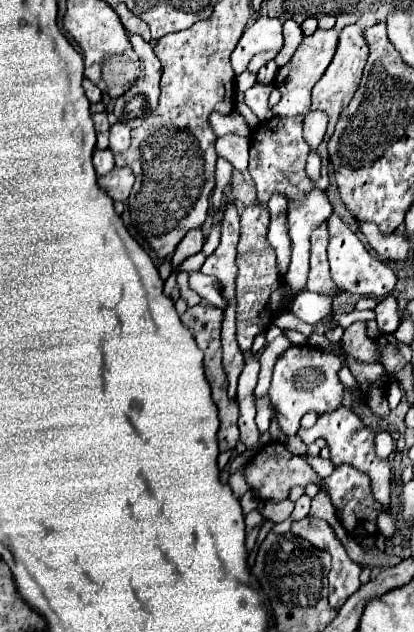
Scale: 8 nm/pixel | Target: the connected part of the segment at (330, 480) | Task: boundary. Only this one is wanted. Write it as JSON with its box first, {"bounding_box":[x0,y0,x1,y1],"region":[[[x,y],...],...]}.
{"bounding_box":[324,465,384,537],"region":[[[340,465],[324,481],[326,481],[326,487],[330,491],[332,503],[336,507],[336,515],[338,515],[340,523],[346,527],[346,531],[352,537],[368,537],[368,535],[376,533],[376,517],[378,517],[378,513],[384,507],[374,499],[372,491],[370,491],[370,479],[368,479],[368,475],[356,471],[352,467],[348,467],[348,465]]]}

